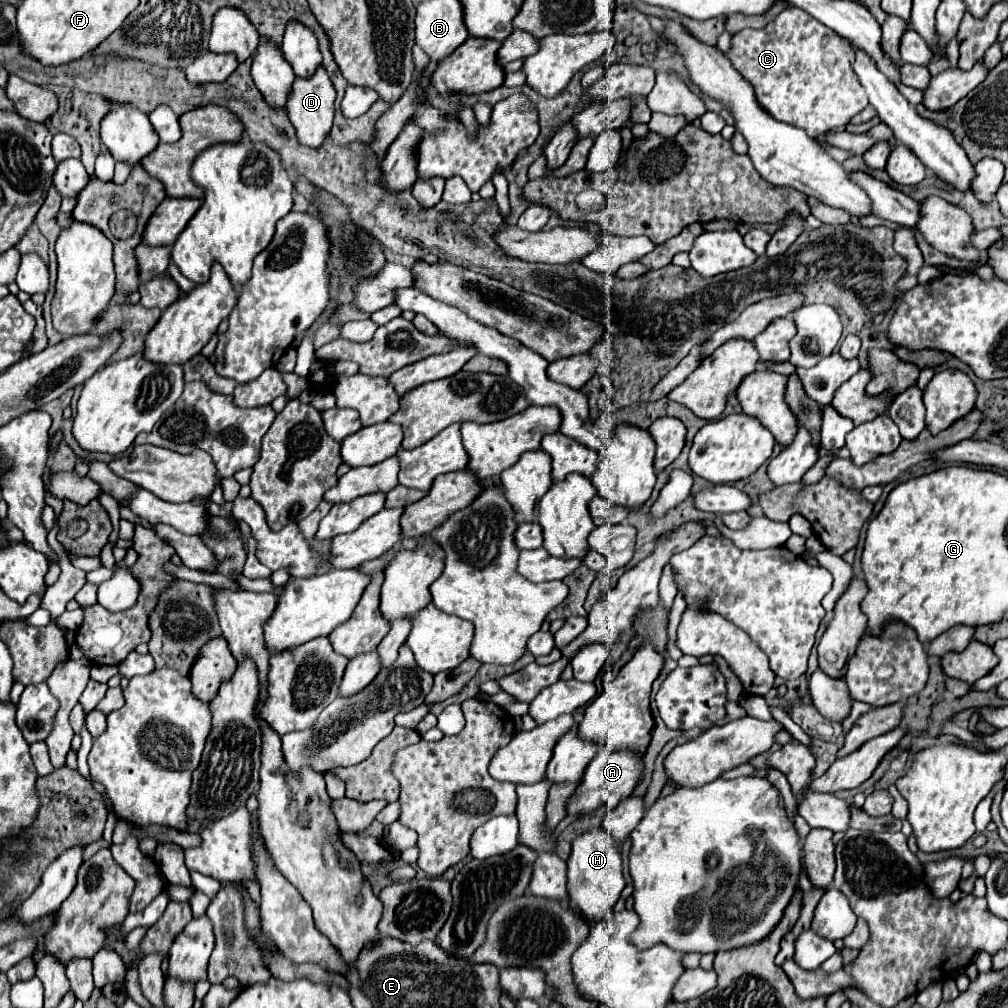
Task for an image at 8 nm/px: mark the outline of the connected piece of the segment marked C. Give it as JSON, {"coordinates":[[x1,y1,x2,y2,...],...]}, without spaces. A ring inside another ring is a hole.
{"coordinates":[[788,6,784,8,770,24,762,30,742,30,732,36,732,46,726,52,726,58,732,66,752,84,758,104,778,122,794,124,806,130,808,136,820,138,832,128,842,128,856,116,860,110,868,106,866,92,852,72,852,52,844,38,840,38,834,30,828,30,824,24,802,12,800,8]]}

